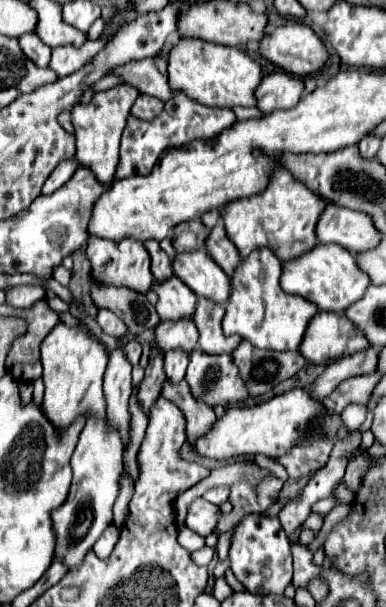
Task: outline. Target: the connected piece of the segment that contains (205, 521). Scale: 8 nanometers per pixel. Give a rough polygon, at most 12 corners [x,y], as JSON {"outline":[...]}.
{"outline":[[195,499],[185,525],[207,537],[221,511],[205,499]]}

